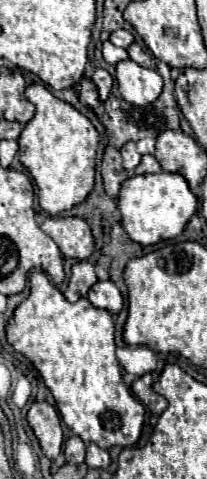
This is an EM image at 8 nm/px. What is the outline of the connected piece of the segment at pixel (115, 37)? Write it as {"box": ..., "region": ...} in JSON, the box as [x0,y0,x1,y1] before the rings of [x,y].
{"box":[110,29,134,49],"region":[[[118,29],[118,31],[114,31],[114,33],[110,35],[110,43],[114,43],[116,47],[124,47],[124,49],[126,49],[132,41],[134,41],[134,37],[132,37],[132,33],[126,31],[126,29]]]}

